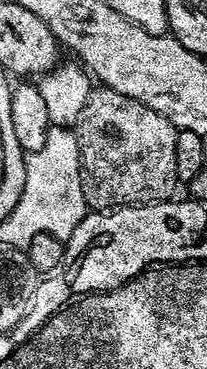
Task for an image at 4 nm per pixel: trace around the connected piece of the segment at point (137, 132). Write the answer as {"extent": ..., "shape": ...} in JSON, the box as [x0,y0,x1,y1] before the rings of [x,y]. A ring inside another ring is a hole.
{"extent":[81,88,181,211],"shape":[[[92,88],[87,102],[93,105],[85,107],[85,111],[101,111],[113,139],[117,141],[113,147],[115,151],[111,153],[81,151],[83,190],[88,210],[114,211],[170,202],[176,196],[175,188],[181,185],[177,175],[180,130],[169,123],[169,119],[157,115],[157,111],[149,111],[149,107],[125,95],[117,95],[112,89]]]}

